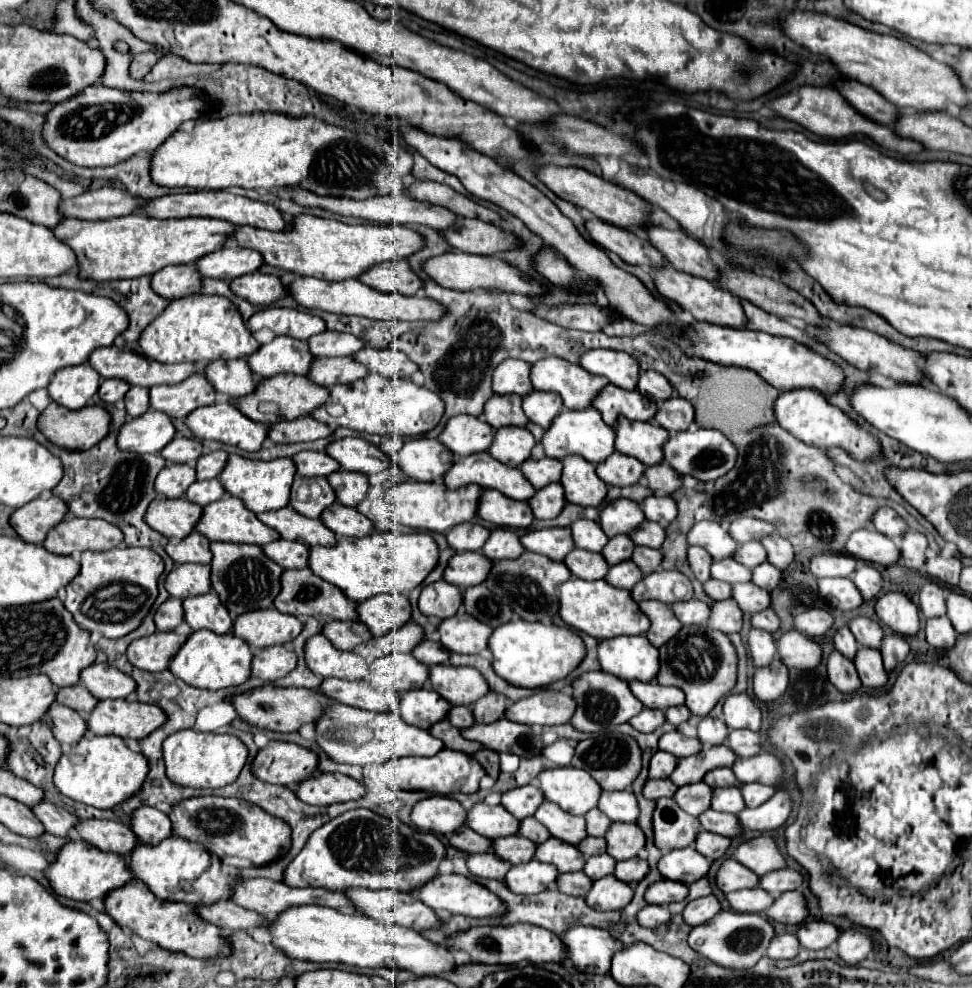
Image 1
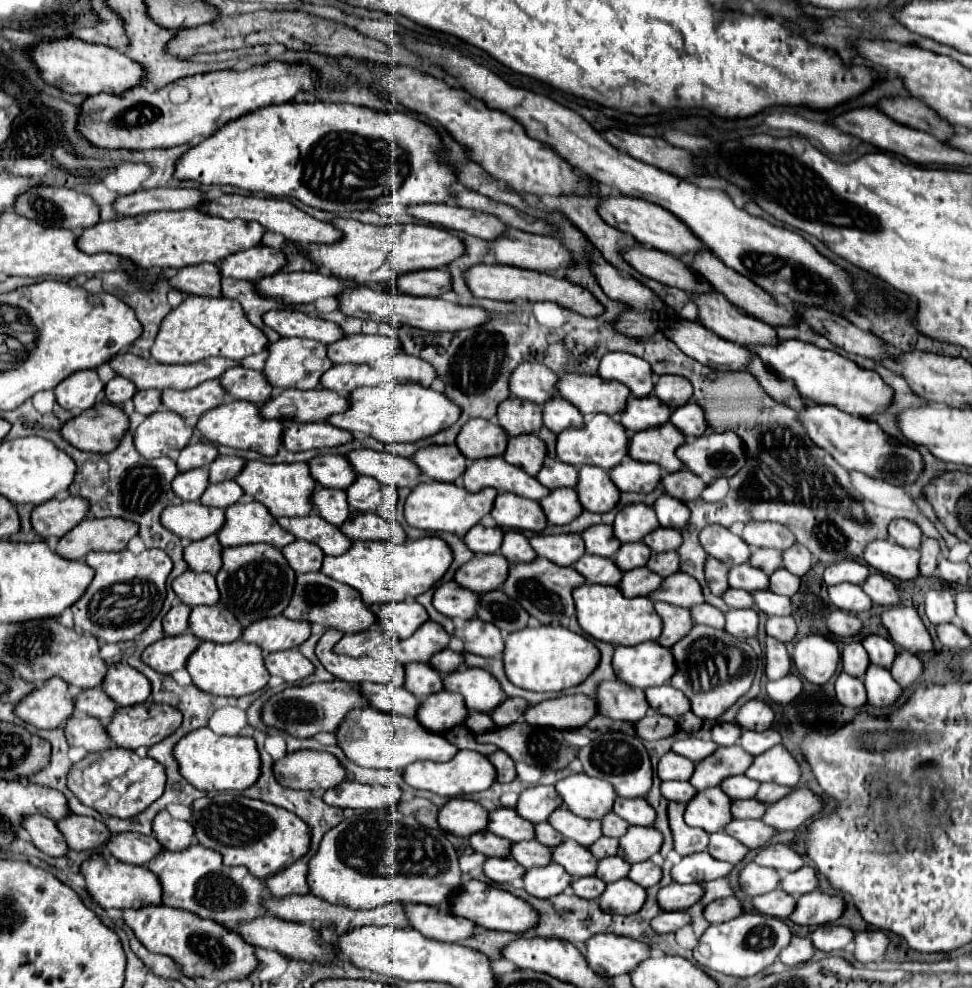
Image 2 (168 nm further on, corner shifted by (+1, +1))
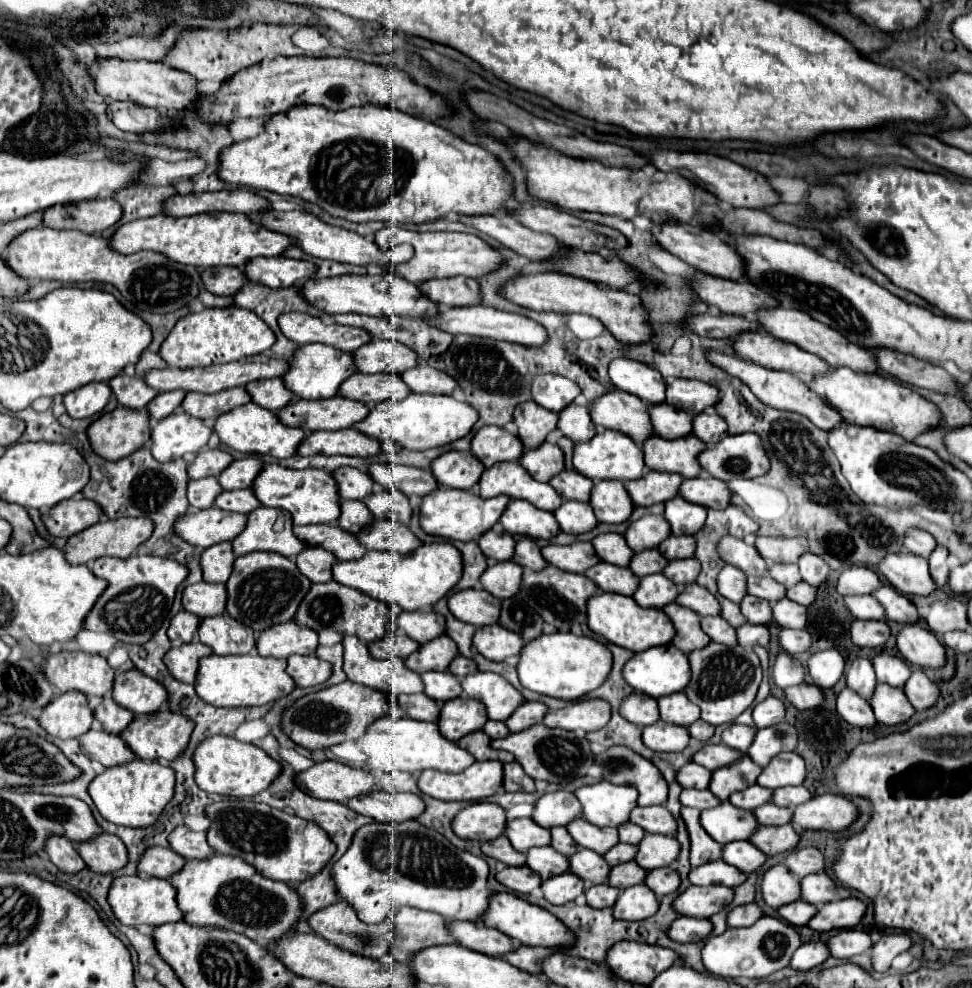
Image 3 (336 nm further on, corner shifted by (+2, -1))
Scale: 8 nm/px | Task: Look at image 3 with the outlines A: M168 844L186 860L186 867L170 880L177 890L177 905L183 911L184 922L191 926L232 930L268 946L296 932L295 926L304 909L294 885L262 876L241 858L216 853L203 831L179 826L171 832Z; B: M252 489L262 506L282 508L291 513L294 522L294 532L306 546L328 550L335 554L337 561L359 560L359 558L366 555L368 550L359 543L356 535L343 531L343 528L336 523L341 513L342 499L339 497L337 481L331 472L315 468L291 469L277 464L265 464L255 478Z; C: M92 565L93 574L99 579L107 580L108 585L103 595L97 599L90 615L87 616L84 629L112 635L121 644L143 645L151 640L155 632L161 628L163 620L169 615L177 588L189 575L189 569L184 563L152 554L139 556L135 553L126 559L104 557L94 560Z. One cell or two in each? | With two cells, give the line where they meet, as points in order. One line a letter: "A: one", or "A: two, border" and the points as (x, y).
A: two, border (215, 854), (200, 860), (189, 859), (186, 861)
B: two, border (335, 523), (314, 523), (294, 525)
C: one

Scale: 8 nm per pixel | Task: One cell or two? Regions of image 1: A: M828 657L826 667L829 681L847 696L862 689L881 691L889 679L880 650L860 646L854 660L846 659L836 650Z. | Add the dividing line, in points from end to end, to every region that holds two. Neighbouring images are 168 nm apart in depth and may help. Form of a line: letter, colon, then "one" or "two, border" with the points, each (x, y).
A: two, border (854, 660), (854, 667), (863, 688)

